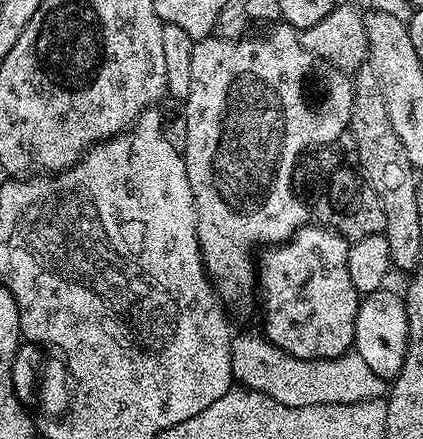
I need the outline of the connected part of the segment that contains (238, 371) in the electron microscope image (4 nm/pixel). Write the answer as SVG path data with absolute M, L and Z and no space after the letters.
M236 334L232 341L232 373L242 387L267 395L287 407L346 405L380 400L388 392L388 382L372 371L356 351L331 359L307 360L291 356L263 337Z

